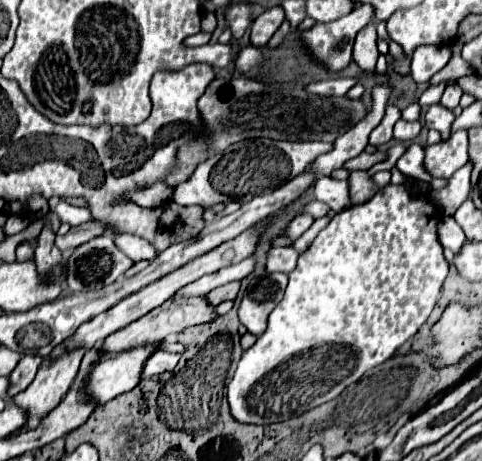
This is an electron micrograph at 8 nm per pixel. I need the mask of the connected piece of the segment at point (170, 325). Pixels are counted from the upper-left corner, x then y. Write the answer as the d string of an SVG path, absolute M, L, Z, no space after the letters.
M197 295L197 297L179 297L179 299L167 299L167 303L155 307L155 311L149 311L147 315L143 315L143 319L137 319L135 323L129 323L129 327L123 327L119 331L115 331L113 335L109 335L103 343L103 349L107 353L121 353L129 347L137 347L137 345L143 345L143 343L157 343L157 341L163 341L165 337L169 335L177 335L181 333L183 329L187 327L193 327L193 325L201 325L201 323L209 323L217 317L215 309L213 311L197 311L197 305L203 303L203 305L209 305L205 295Z

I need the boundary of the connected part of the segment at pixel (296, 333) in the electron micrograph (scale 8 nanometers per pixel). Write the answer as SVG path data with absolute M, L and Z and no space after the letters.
M387 185L371 201L367 201L363 205L351 205L347 211L337 213L331 219L331 223L323 231L319 231L319 235L315 237L311 247L305 253L301 253L301 257L297 259L297 267L289 273L289 285L285 289L285 297L269 315L267 331L255 341L255 345L251 349L247 349L243 353L243 357L235 369L235 375L233 375L231 383L227 385L227 399L229 399L231 415L235 417L235 421L247 423L247 425L271 425L271 423L287 421L289 417L297 417L313 407L319 407L319 405L335 399L345 387L359 381L365 371L385 363L403 343L407 343L431 315L431 311L439 299L441 285L449 271L449 263L443 257L443 247L437 241L439 219L441 219L441 215L431 201L427 201L421 195L415 197L405 187L397 187L397 185Z

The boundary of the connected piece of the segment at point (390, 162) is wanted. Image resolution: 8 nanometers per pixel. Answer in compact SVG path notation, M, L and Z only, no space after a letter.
M397 144L391 147L387 151L387 159L385 161L375 164L367 172L369 173L369 175L373 176L379 171L390 171L396 165L397 160L404 154L405 151L406 147L404 147L402 144Z

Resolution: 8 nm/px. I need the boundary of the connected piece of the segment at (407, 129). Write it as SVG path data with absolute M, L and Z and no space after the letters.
M399 119L397 123L395 123L395 129L393 129L393 137L397 139L397 141L409 141L409 139L413 139L413 137L417 137L417 133L421 131L421 123L419 121L403 121L403 119Z

